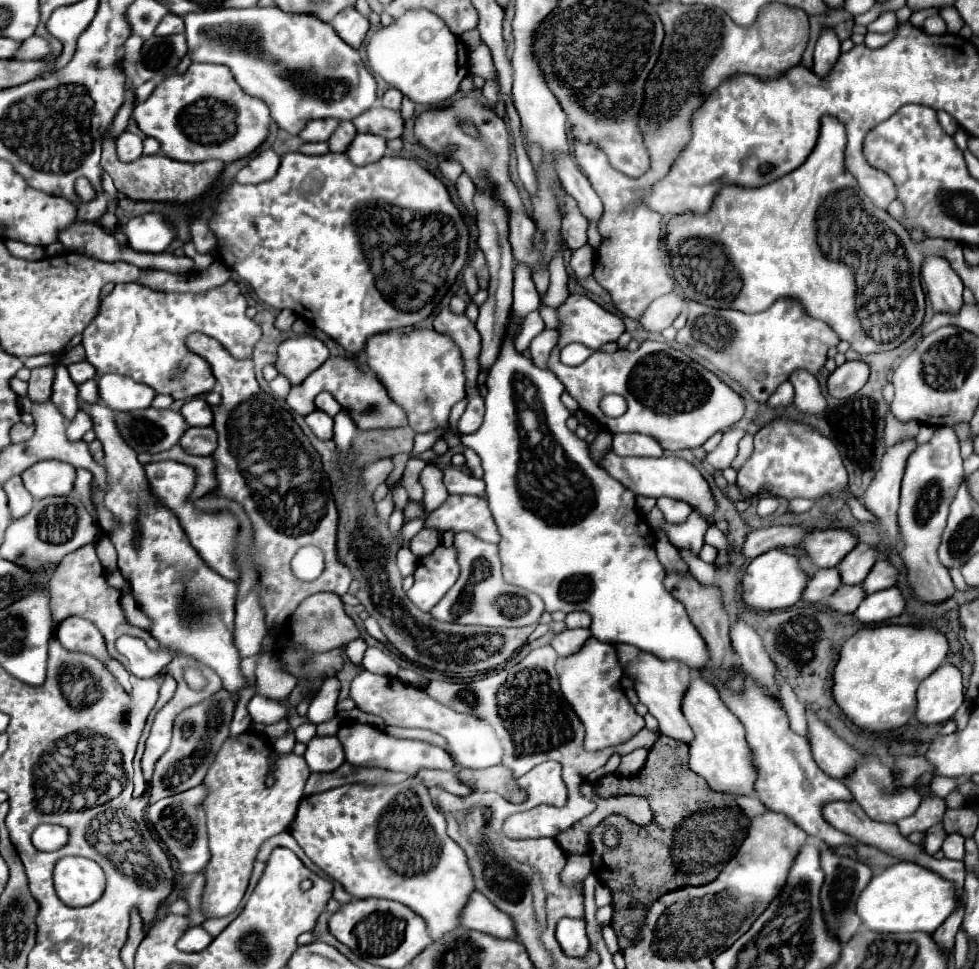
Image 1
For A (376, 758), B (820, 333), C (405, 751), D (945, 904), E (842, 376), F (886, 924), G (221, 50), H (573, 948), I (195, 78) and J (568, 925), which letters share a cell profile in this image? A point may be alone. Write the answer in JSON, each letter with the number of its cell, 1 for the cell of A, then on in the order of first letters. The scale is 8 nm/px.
{"A":1,"B":2,"C":1,"D":3,"E":4,"F":3,"G":5,"H":6,"I":7,"J":6}

